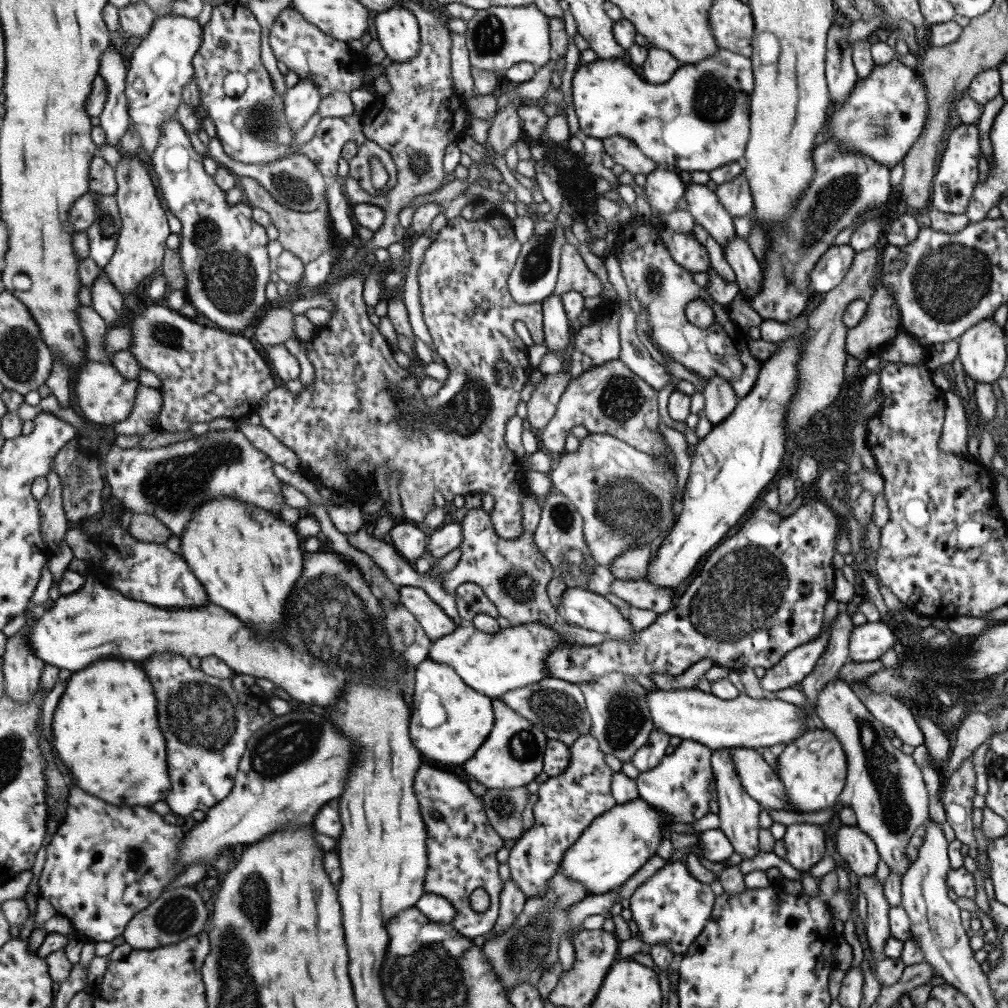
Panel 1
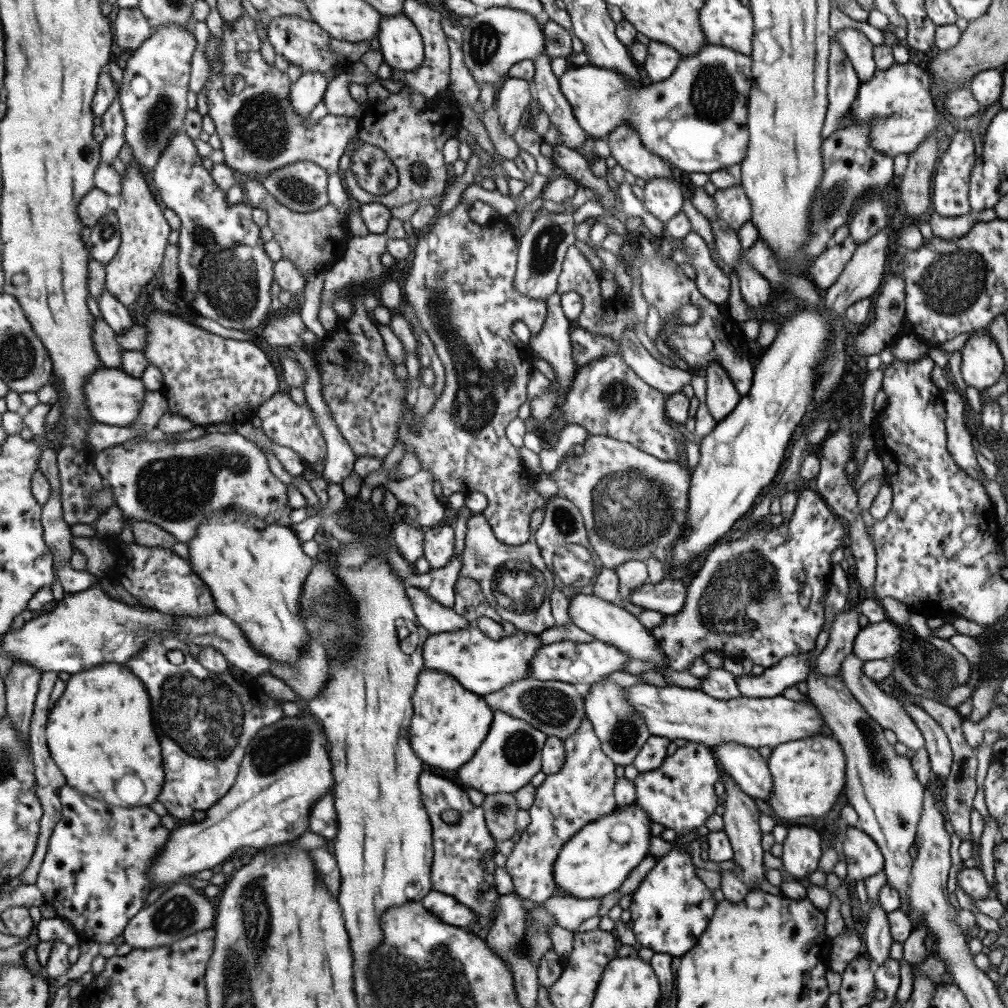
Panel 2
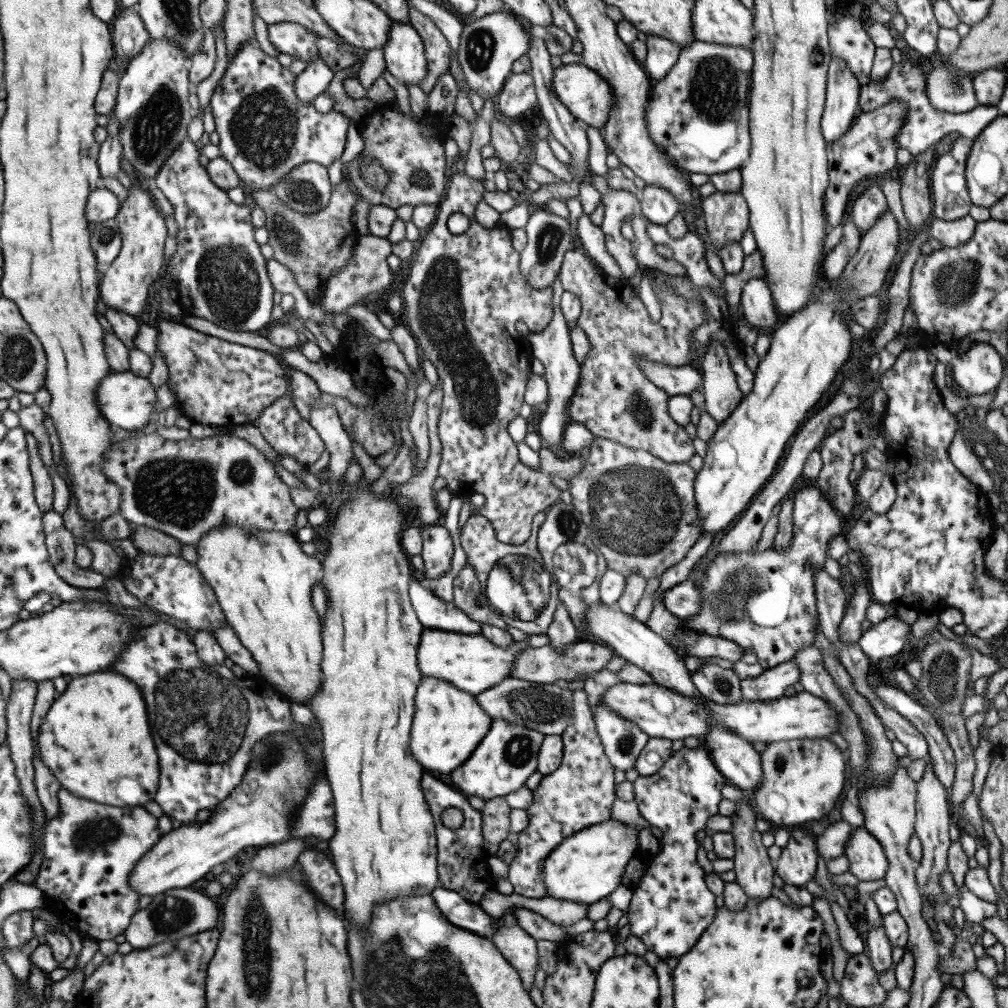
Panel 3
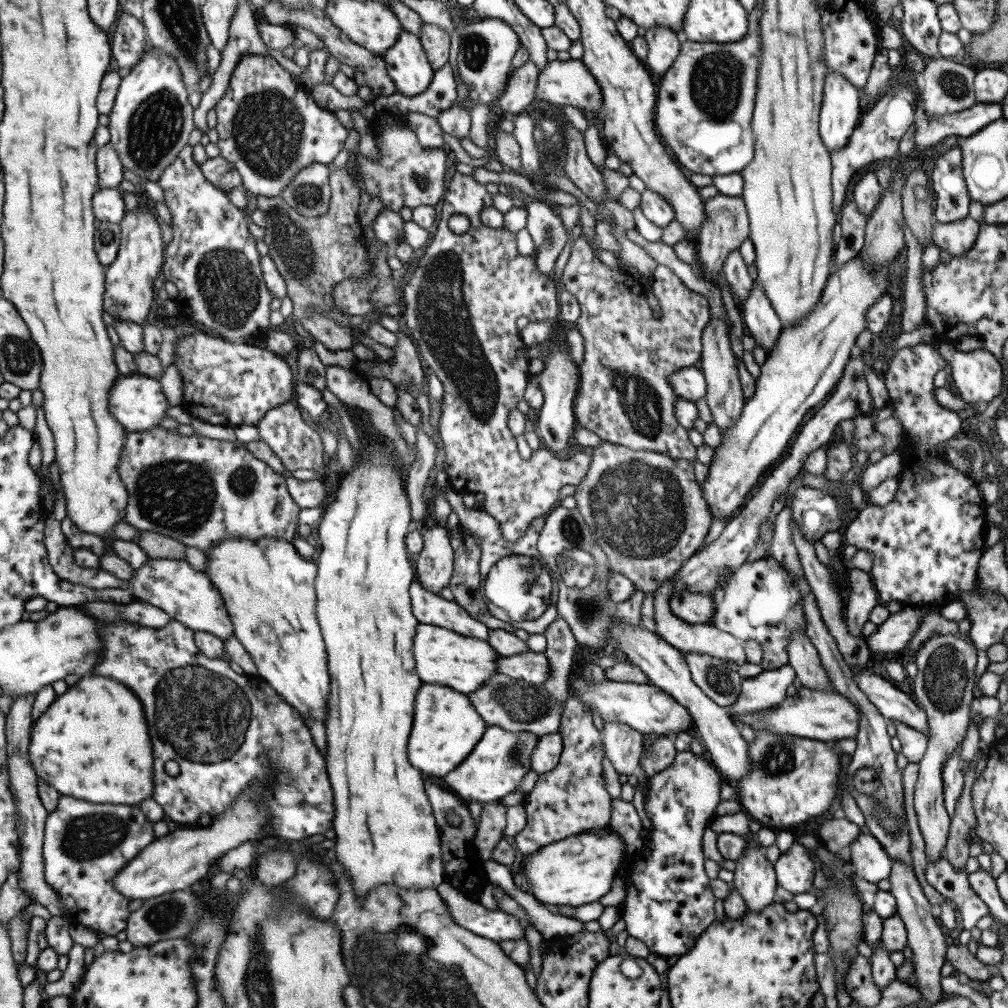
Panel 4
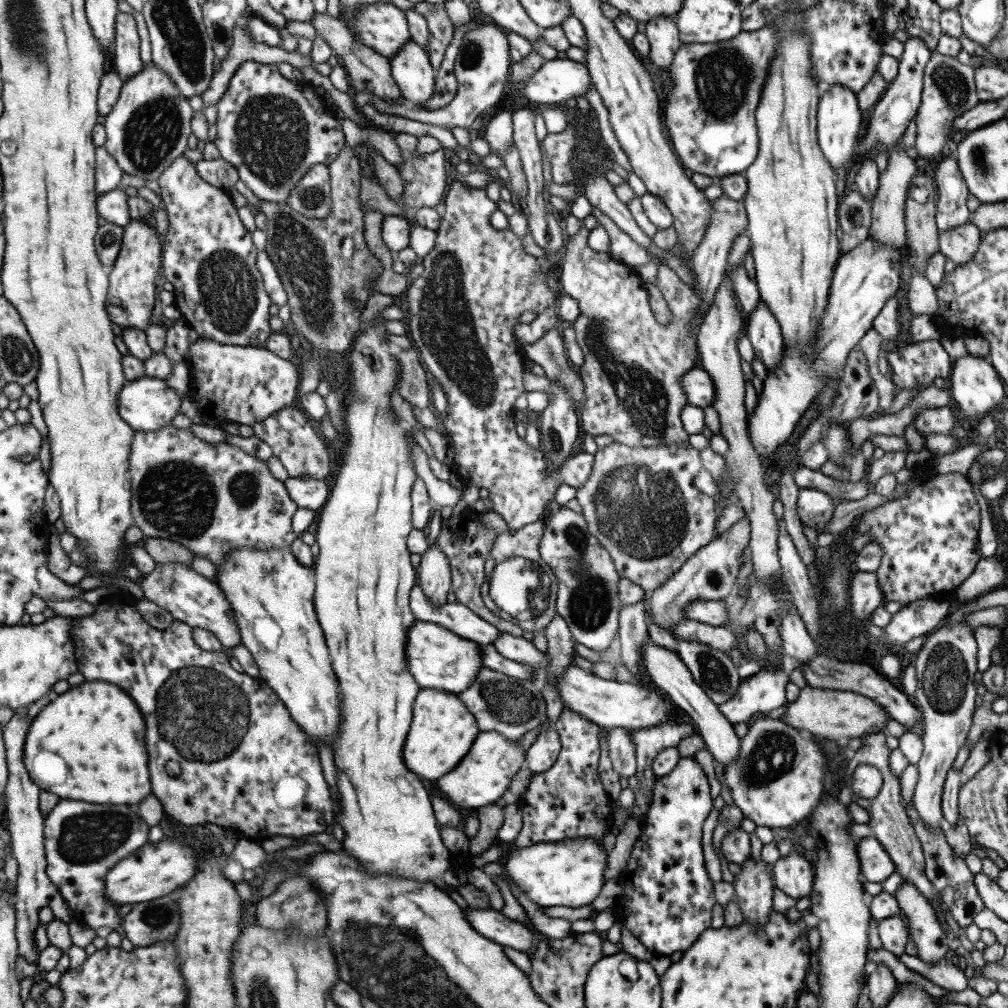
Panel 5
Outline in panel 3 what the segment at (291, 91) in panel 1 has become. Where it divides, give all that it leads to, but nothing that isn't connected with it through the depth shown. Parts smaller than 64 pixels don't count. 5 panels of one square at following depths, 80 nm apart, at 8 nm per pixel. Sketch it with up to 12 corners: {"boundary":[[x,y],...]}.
{"boundary":[[316,58],[297,76],[303,102],[327,92],[333,70]]}

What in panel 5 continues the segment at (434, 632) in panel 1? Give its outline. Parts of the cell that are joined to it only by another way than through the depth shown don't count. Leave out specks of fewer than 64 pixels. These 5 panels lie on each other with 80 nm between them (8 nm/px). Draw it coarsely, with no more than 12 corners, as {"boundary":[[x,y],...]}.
{"boundary":[[416,584],[410,605],[418,621],[488,645],[500,633],[466,606],[434,605]]}

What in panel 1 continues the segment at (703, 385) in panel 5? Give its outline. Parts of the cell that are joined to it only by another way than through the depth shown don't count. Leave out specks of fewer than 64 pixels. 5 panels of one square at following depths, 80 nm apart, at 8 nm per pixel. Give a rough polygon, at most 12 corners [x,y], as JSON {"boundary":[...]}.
{"boundary":[[620,313],[618,360],[659,391],[671,374],[635,333],[634,313]]}

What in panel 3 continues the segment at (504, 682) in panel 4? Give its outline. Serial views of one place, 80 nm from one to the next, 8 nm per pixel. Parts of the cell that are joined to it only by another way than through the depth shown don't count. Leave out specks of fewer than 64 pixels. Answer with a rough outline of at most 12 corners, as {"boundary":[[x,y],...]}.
{"boundary":[[510,676],[474,697],[491,720],[561,735],[570,684]]}

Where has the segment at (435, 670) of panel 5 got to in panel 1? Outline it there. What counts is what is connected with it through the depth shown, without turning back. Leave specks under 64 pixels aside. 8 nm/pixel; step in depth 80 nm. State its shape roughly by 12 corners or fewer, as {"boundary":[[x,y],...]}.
{"boundary":[[537,622],[464,623],[430,646],[467,686],[498,697],[546,677],[569,645]]}

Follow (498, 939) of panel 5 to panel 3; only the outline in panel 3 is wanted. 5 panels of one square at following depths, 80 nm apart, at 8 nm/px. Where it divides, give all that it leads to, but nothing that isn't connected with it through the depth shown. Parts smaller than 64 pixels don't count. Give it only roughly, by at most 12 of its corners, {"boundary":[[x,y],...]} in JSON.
{"boundary":[[438,887],[430,894],[457,927],[490,938],[500,927],[479,905]]}

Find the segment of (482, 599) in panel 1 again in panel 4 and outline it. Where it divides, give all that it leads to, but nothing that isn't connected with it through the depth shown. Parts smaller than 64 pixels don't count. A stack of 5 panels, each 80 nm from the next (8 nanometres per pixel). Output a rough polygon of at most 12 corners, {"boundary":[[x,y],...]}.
{"boundary":[[460,524],[446,531],[454,550],[448,587],[487,629],[515,632],[484,607],[478,542]]}

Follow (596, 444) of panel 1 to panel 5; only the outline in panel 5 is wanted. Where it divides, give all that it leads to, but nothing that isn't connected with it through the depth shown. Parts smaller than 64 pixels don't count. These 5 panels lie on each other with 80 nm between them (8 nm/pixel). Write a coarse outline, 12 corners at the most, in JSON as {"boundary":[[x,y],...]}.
{"boundary":[[597,447],[576,490],[619,577],[661,586],[715,538],[698,450]]}

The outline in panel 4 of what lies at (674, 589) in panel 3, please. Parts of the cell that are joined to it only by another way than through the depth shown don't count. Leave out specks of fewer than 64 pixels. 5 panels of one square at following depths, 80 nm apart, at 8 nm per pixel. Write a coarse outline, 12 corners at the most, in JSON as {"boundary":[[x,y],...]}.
{"boundary":[[687,588],[668,595],[684,622],[711,624],[714,604]]}

